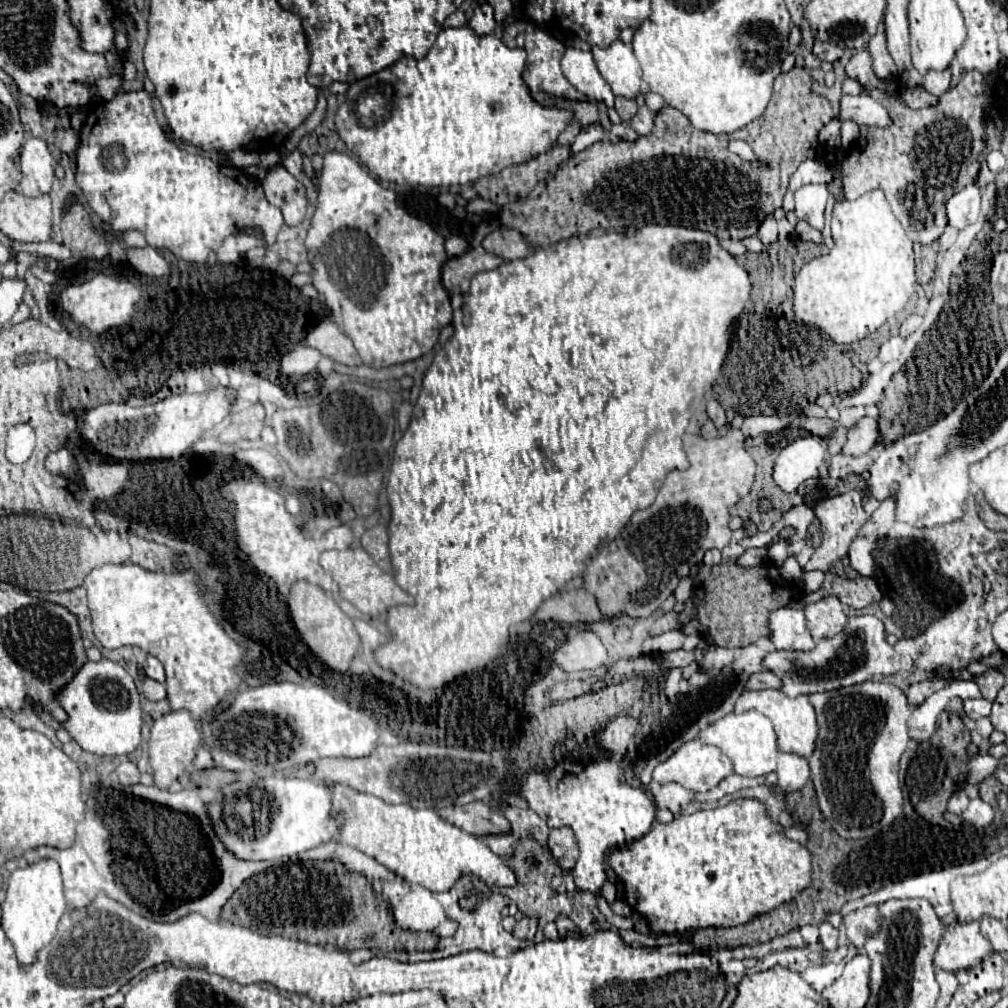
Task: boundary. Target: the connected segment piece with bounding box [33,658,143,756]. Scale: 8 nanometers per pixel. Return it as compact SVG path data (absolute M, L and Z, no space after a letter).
M107 658L99 662L87 662L75 674L73 682L61 690L59 698L61 706L69 714L69 720L65 724L59 724L41 708L33 708L33 712L39 714L39 718L55 730L63 726L83 750L99 756L125 756L139 748L143 726L141 698L133 678L117 662L111 662Z

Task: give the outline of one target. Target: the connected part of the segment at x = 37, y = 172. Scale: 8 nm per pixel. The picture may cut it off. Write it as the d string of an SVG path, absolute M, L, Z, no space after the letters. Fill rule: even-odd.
M29 138L21 152L21 192L25 196L41 196L51 190L55 180L55 158L43 138Z

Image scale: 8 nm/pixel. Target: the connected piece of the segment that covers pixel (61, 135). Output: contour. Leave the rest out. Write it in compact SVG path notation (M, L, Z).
M69 128L69 130L57 130L55 132L55 144L65 152L65 154L73 154L77 150L79 138L77 134Z

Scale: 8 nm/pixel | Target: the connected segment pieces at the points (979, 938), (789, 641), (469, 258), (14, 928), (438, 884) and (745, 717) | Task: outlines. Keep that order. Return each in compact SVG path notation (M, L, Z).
M953 922L945 928L943 940L935 952L935 966L957 972L983 960L991 952L989 940L979 930L979 922Z
M781 608L769 614L771 640L777 650L813 650L815 642L805 626L803 610Z
M481 246L471 248L469 252L465 252L461 258L449 258L447 264L443 266L443 286L447 292L461 292L465 294L469 290L469 282L475 274L485 272L485 270L493 270L501 264L503 260L487 254Z
M41 860L37 864L29 864L25 868L15 870L9 876L7 886L7 898L1 904L3 918L1 928L11 940L17 960L23 966L33 964L37 958L37 952L45 948L57 934L57 924L65 912L65 898L63 898L63 884L61 884L61 872L59 864L55 860Z
M341 784L333 786L333 806L337 810L343 810L343 814L345 814L345 826L341 830L341 844L347 844L367 856L373 856L379 864L401 874L411 884L421 884L433 892L447 892L449 888L455 886L455 882L461 876L477 876L485 882L487 888L503 888L503 886L513 888L517 884L515 872L505 864L503 858L499 858L499 854L495 854L477 836L449 824L435 810L429 810L429 808L415 810L407 804L399 804L399 806L385 804L381 798L355 792L349 786L341 786Z
M749 710L743 714L735 714L735 712L727 714L725 718L709 724L701 732L699 740L703 744L711 744L711 746L721 748L733 760L735 772L741 776L749 776L749 778L767 776L767 774L777 770L777 756L779 756L777 734L773 732L771 720L767 716L755 712L755 710Z

